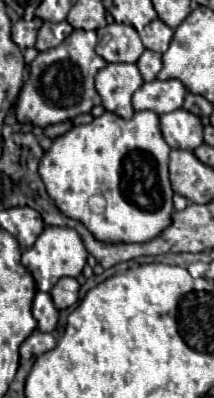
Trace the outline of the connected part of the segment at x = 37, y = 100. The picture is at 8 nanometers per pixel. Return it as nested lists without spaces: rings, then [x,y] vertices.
[[[72,31],[58,47],[38,53],[30,63],[30,75],[16,101],[18,123],[30,123],[36,127],[48,127],[74,119],[76,115],[90,113],[100,105],[100,95],[94,89],[94,77],[108,63],[94,51],[98,37],[94,31]]]

